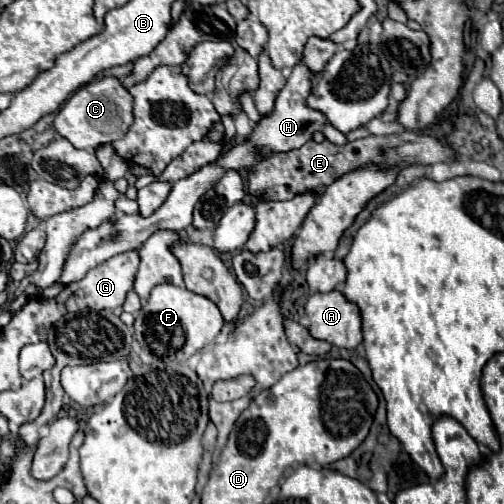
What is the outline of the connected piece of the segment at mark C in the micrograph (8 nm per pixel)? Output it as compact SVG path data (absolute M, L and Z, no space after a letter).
M102 77L80 87L60 109L54 119L54 129L58 135L68 139L76 149L96 149L104 143L114 143L122 139L132 121L132 95L122 87L116 77Z

